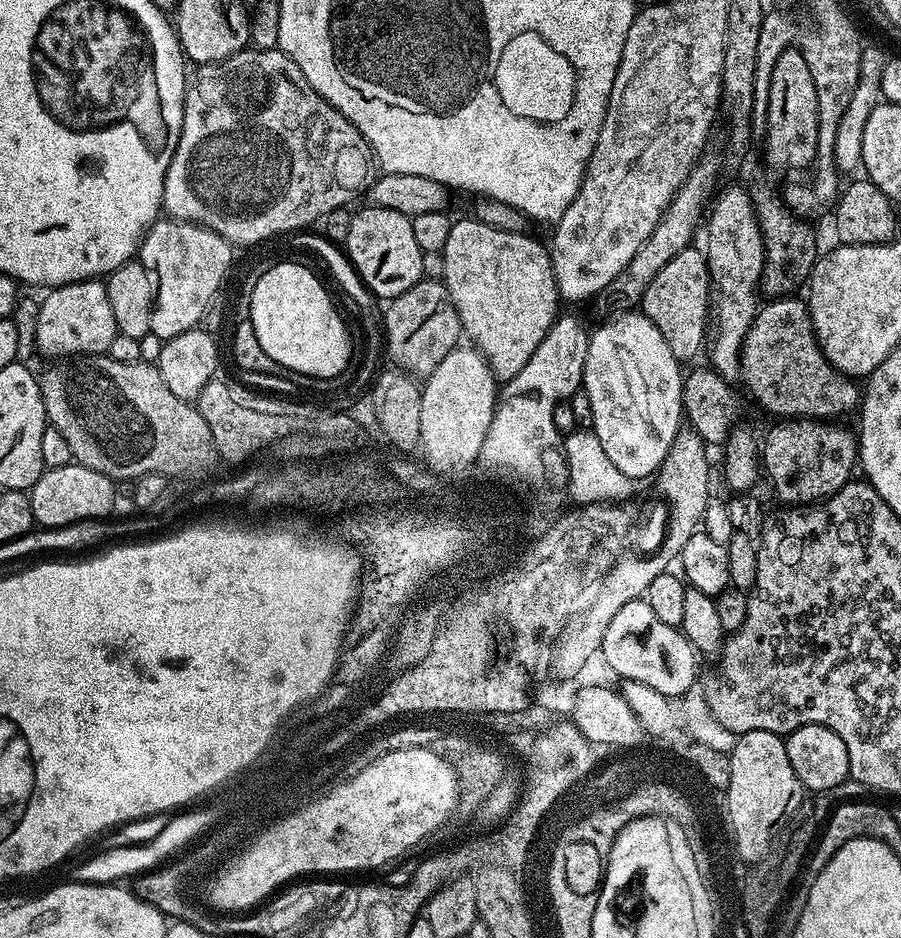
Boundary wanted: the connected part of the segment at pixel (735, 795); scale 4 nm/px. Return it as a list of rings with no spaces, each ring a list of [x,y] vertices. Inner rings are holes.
[[[760,730],[755,735],[746,736],[736,750],[732,769],[731,806],[740,851],[747,857],[760,856],[771,827],[791,808],[801,806],[800,795],[805,795],[806,789],[800,783],[794,766],[790,766],[785,737],[774,732]]]

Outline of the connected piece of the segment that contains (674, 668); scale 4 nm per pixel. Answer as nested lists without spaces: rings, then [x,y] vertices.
[[[644,598],[628,602],[611,619],[604,636],[603,656],[605,662],[618,675],[625,676],[628,680],[637,680],[638,683],[653,688],[656,694],[660,696],[679,698],[683,692],[691,690],[692,683],[696,680],[696,659],[698,659],[696,649],[692,647],[688,637],[684,635],[680,628],[671,628],[666,626],[666,622],[661,622],[654,615],[654,610],[650,610],[648,601]]]

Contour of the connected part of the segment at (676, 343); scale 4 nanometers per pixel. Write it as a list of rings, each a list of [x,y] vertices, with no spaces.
[[[691,246],[684,249],[680,254],[674,256],[670,262],[667,262],[666,266],[662,270],[658,271],[658,274],[654,275],[654,280],[650,282],[646,288],[646,292],[642,299],[642,311],[644,315],[650,318],[650,322],[654,322],[654,326],[658,326],[658,334],[662,334],[662,338],[666,338],[666,346],[670,346],[670,350],[674,354],[674,358],[681,362],[687,362],[692,360],[700,352],[700,347],[705,347],[706,337],[710,332],[710,277],[708,275],[708,262],[707,255],[700,249],[696,250],[697,247]]]

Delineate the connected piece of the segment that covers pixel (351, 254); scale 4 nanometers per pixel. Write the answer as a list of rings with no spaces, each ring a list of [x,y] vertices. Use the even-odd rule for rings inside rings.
[[[364,206],[351,220],[352,217],[346,224],[346,253],[373,295],[387,302],[421,280],[424,253],[414,238],[409,217],[392,209]]]

